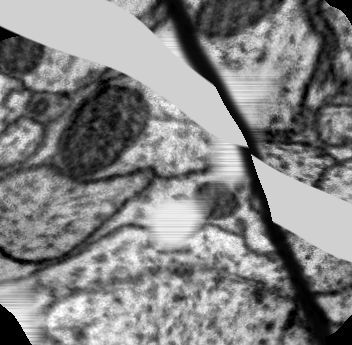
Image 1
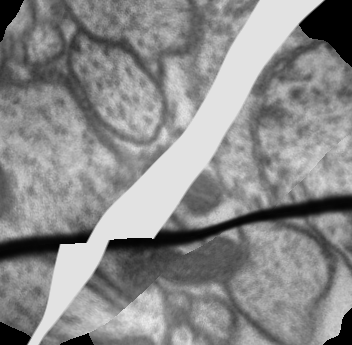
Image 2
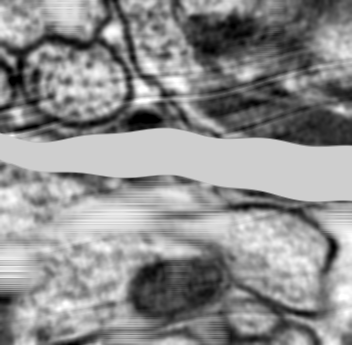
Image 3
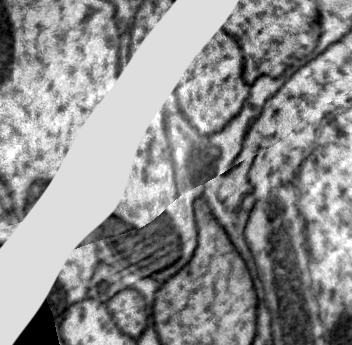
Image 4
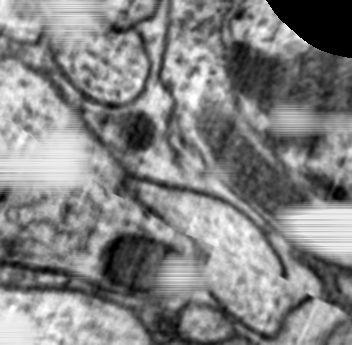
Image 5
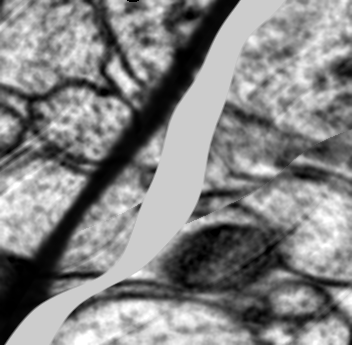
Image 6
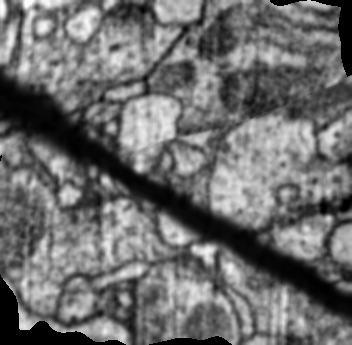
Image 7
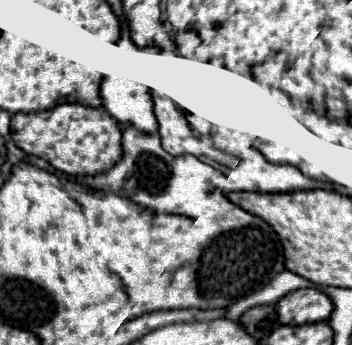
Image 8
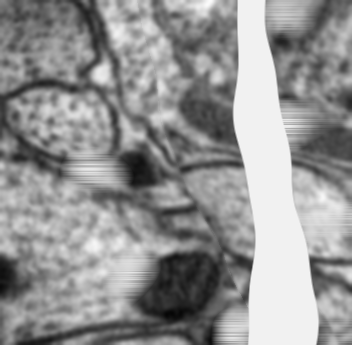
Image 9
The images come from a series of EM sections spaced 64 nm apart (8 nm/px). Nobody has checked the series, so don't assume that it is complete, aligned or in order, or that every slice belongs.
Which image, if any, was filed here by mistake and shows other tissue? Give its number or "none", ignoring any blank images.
7

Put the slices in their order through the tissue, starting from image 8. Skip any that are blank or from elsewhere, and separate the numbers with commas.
8, 2, 1, 6, 4, 9, 3, 5

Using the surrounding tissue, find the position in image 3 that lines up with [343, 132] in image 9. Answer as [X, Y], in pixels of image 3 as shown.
[334, 118]

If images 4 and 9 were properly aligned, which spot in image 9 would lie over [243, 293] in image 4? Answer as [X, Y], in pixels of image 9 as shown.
[302, 175]

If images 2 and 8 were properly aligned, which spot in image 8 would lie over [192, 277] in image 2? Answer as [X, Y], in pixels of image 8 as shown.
[245, 286]

